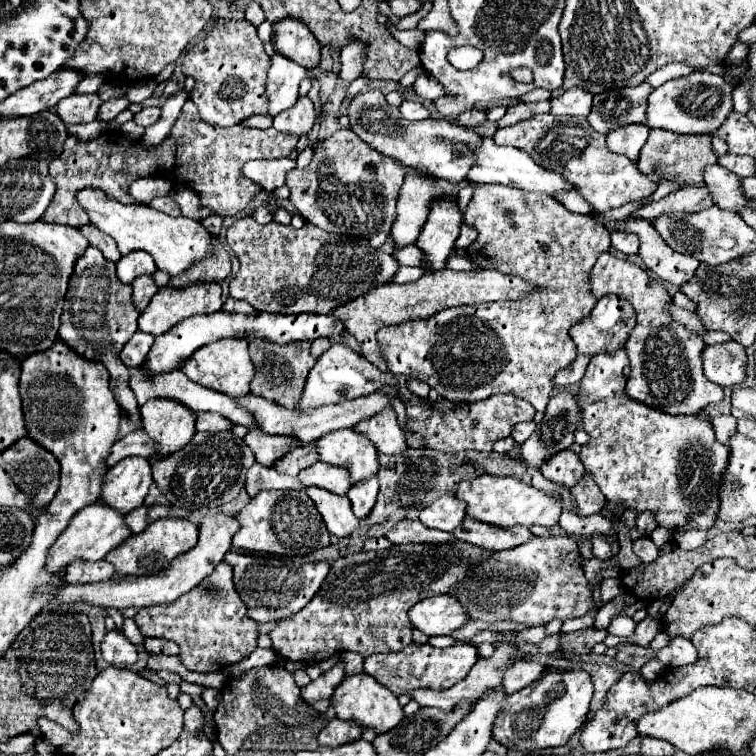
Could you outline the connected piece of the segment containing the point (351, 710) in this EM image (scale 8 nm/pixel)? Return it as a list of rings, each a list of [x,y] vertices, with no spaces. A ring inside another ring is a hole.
[[[365,672],[345,676],[343,682],[335,688],[331,700],[333,700],[333,706],[335,706],[337,718],[341,718],[341,720],[357,720],[363,728],[375,728],[377,734],[389,732],[403,718],[403,708],[399,706],[397,696],[391,690],[383,688],[375,678],[371,678]]]

